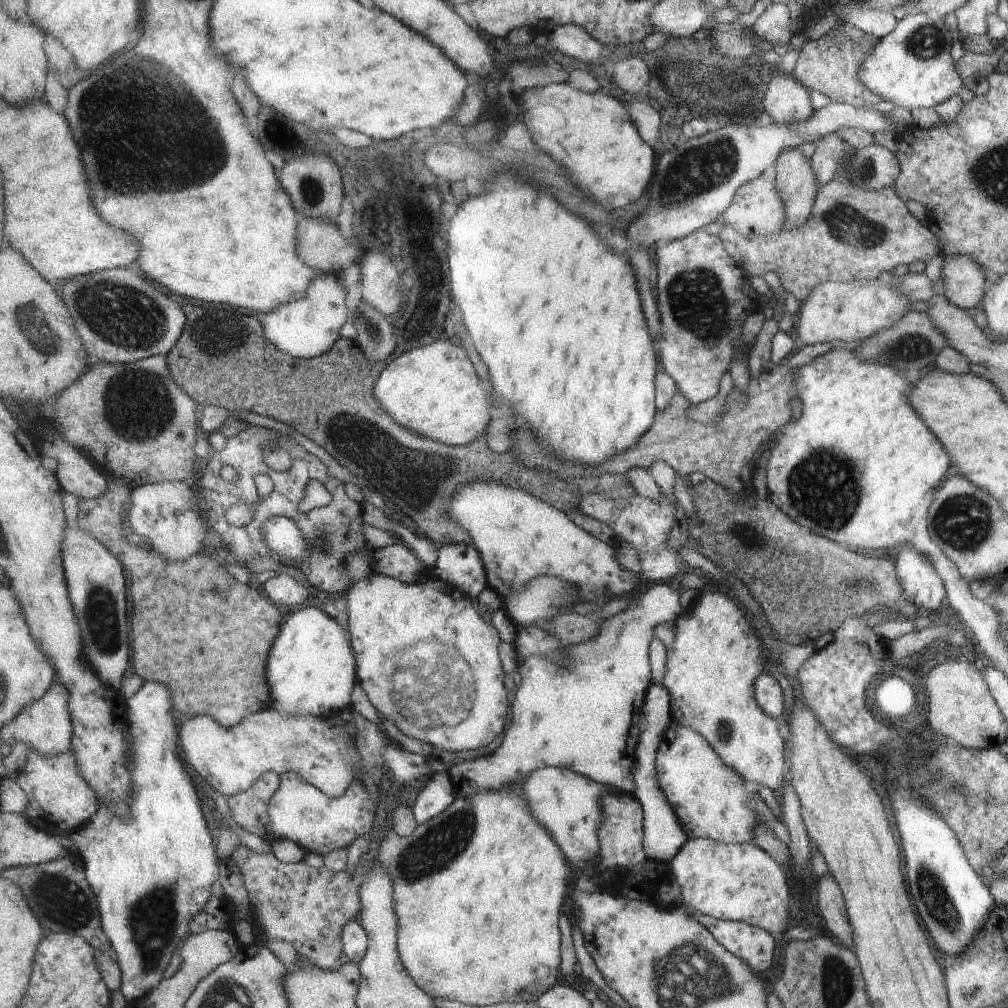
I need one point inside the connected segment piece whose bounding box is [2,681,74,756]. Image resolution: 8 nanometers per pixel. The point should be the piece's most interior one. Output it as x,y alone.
48,726

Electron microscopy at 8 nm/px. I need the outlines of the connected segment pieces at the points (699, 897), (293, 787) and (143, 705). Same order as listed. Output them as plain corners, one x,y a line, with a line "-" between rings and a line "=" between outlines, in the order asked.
692,838
672,862
682,887
684,904
702,914
734,922
760,926
779,939
788,922
787,876
761,847
750,844
726,844
708,838
=
298,772
282,775
281,789
270,803
270,820
273,823
274,839
290,838
301,844
308,852
324,855
342,850
354,844
354,840
368,836
376,822
378,804
372,800
365,784
360,779
350,786
342,798
330,798
325,792
308,782
=
148,681
144,688
131,699
127,699
128,717
131,721
131,728
134,738
134,750
136,750
136,762
134,762
134,814
132,814
132,822
130,818
122,818
118,814
112,812
112,806
110,802
104,802
102,806
99,806
99,811
94,815
94,818
78,832
69,834
70,840
76,844
78,853
82,856
84,863
86,864
86,872
88,880
98,896
98,902
100,902
100,912
102,912
102,918
104,923
104,932
108,934
108,938
112,941
113,948
117,951
118,964
120,964
123,972
122,988
121,992
128,1000
140,1000
145,996
149,996
157,986
160,986
166,979
166,972
170,968
170,964
174,960
175,954
180,946
180,940
186,936
186,934
192,934
193,920
197,914
204,912
209,904
213,903
214,897
212,896
212,886
214,883
221,882
221,855
219,854
219,848
216,848
216,839
212,836
212,830
210,830
210,824
206,820
206,814
204,814
204,808
202,808
202,800
200,800
200,794
194,786
194,780
188,772
188,766
184,764
185,760
182,760
180,756
181,749
181,731
178,731
178,724
175,722
173,713
176,710
176,704
174,704
174,696
176,692
172,688
164,688
166,684
162,682

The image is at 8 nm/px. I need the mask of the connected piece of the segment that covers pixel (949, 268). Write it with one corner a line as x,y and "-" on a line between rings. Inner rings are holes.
944,255
940,279
944,298
954,306
966,311
977,307
983,301
986,284
984,270
968,256

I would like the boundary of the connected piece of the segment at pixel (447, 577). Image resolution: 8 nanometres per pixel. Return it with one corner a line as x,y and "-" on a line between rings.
466,544
439,548
440,560
432,569
434,577
449,582
458,591
479,597
489,587
489,574
481,551

